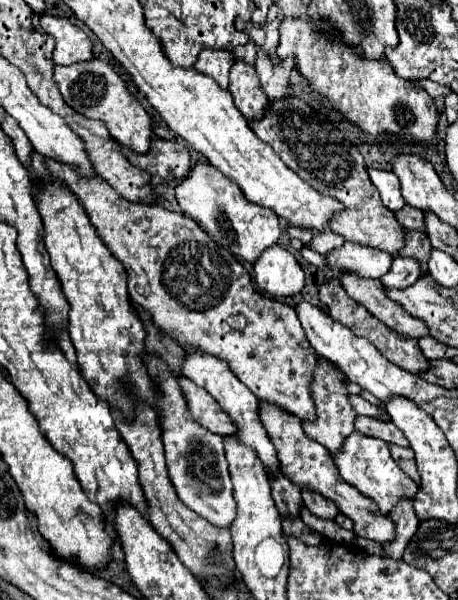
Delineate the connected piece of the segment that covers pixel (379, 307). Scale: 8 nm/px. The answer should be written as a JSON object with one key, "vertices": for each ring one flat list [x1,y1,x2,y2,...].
{"vertices":[[344,274,344,276,340,276,340,282,350,298,354,298,358,304,362,304,372,316,382,320,388,328,392,328,408,338,416,338,416,340,428,336,428,328,422,320,410,316,400,304,388,300,380,280]]}

